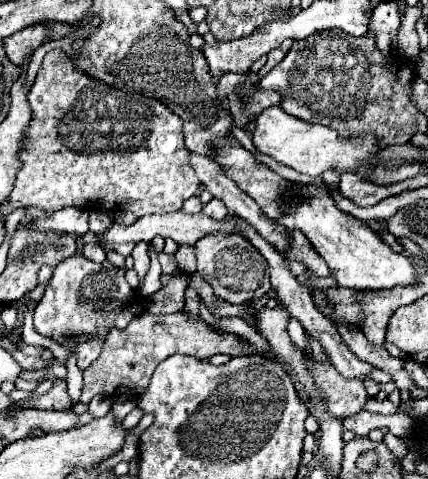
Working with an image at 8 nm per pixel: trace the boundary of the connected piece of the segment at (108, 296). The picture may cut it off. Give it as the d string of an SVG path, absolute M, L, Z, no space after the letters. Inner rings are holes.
M76 252L54 268L52 278L44 290L42 302L34 310L34 328L42 336L54 338L64 346L68 346L66 336L76 336L76 334L98 336L76 348L68 346L70 350L79 354L80 361L84 363L78 364L80 370L87 368L100 355L102 348L100 340L104 338L104 332L108 332L113 327L120 328L120 318L121 329L124 329L136 314L144 312L148 306L146 298L140 298L138 292L130 288L124 274L126 274L124 268L116 268L108 260L96 264L86 260L80 252ZM124 308L128 308L128 312L123 312Z

